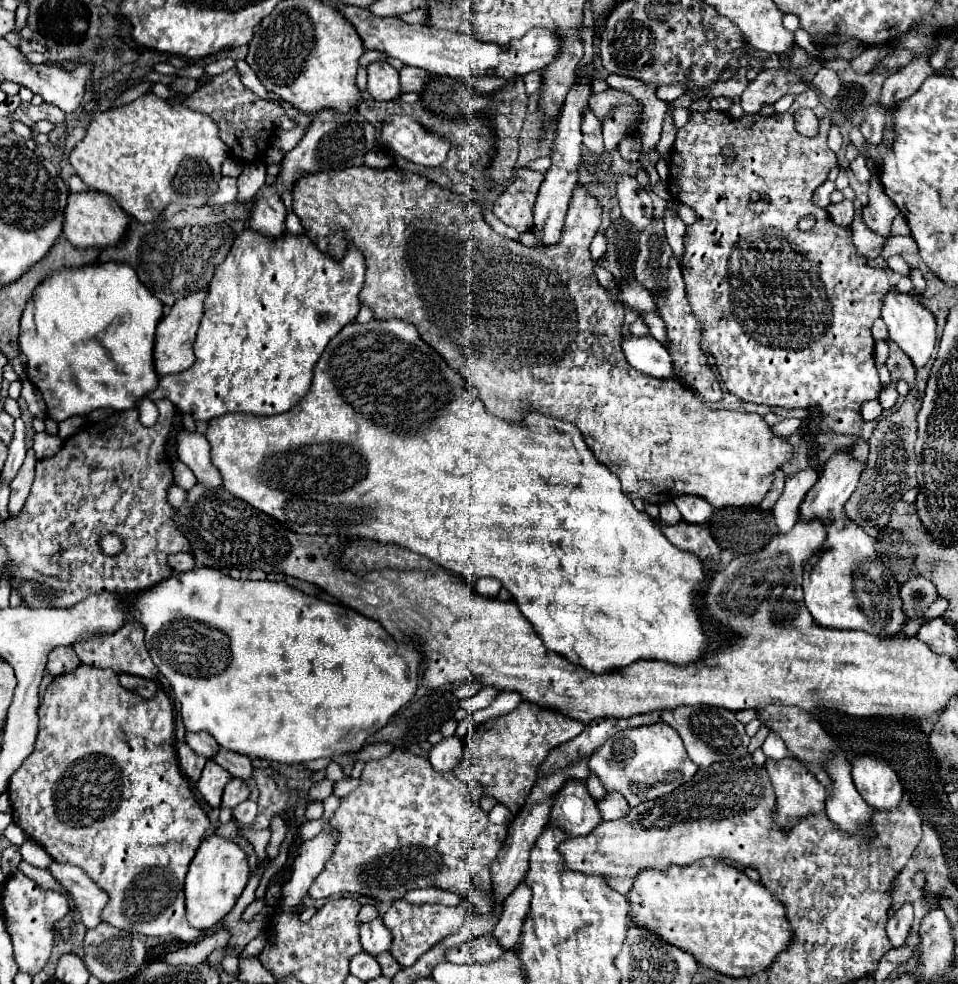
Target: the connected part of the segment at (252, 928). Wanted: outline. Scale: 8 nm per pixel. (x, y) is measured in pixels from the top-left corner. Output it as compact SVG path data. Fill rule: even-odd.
M82 663L74 673L60 675L48 685L38 715L40 729L36 747L10 777L12 817L24 835L40 843L54 861L78 865L110 895L110 903L102 911L102 921L152 937L174 935L184 943L200 941L220 927L228 927L232 931L228 945L236 945L238 951L262 933L262 917L266 921L270 909L256 915L252 923L240 919L242 911L254 901L260 885L254 877L250 877L242 897L220 925L210 931L198 931L186 921L184 877L210 821L178 765L174 749L174 709L164 691L146 701L134 691L124 689L114 671Z

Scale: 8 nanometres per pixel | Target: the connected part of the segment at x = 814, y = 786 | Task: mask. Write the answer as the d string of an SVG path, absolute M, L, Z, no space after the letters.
M784 757L780 761L768 759L766 761L766 771L770 775L774 793L776 793L776 811L774 811L774 823L780 829L788 829L792 821L800 821L806 815L814 815L818 811L824 811L826 805L826 791L824 785L814 779L814 775L794 757Z

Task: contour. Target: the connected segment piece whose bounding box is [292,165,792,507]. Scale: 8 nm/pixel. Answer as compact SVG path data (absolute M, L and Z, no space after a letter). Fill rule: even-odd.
M362 165L362 167L340 169L340 171L306 175L296 183L292 199L294 199L292 211L300 217L304 229L306 229L306 235L318 245L320 251L328 253L334 259L342 259L342 235L348 241L352 241L358 251L362 251L362 255L366 259L366 281L360 291L360 303L374 311L374 319L402 319L406 323L412 323L418 329L420 337L436 353L440 353L454 371L460 371L466 385L474 387L478 391L486 409L490 413L502 417L504 421L522 423L524 415L528 411L534 411L534 413L542 413L546 417L574 423L582 431L586 443L590 445L590 449L598 457L598 461L604 463L614 475L620 477L622 491L628 497L642 497L644 501L658 505L664 501L672 501L676 495L692 493L692 495L704 497L712 507L750 507L750 505L758 505L762 501L762 497L766 495L766 491L770 489L772 471L780 469L782 463L786 463L790 459L792 447L784 439L778 439L772 435L770 425L762 419L762 415L728 411L728 409L712 409L712 407L704 405L700 399L696 399L678 381L662 381L662 379L654 379L650 375L638 373L626 361L626 357L622 353L622 337L624 337L622 329L626 325L624 307L614 303L606 295L604 287L598 283L596 273L594 273L594 261L592 261L590 249L588 249L596 231L598 231L598 225L600 225L600 205L584 189L576 187L576 191L572 195L560 243L534 245L534 247L524 247L522 243L516 243L512 239L506 239L506 237L494 233L492 227L484 221L478 205L474 201L468 201L464 195L442 189L436 183L428 181L426 177L414 175L410 171L398 173L396 167L378 171L378 169L370 169L370 167Z

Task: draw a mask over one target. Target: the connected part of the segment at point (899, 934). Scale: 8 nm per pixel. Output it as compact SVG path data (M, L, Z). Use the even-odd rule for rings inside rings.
M904 903L898 913L888 921L888 927L886 927L886 933L890 937L890 943L892 947L900 947L906 937L908 937L908 931L910 931L910 925L912 925L912 917L914 917L914 911L912 911L912 903Z

